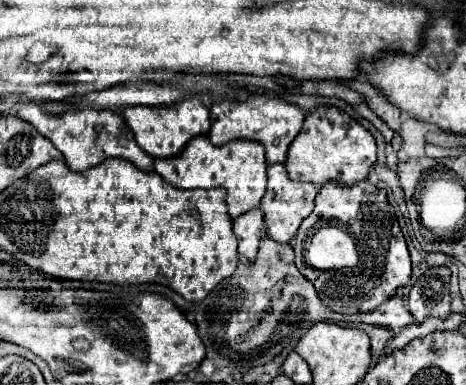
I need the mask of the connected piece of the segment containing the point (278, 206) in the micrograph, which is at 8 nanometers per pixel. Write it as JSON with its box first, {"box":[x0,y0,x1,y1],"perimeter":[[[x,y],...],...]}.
{"box":[260,164,318,242],"perimeter":[[[270,164],[266,168],[266,176],[268,176],[268,188],[266,188],[266,194],[260,202],[260,210],[264,214],[268,236],[276,242],[290,242],[292,236],[296,236],[300,222],[312,212],[314,196],[318,192],[318,188],[314,184],[308,184],[308,182],[290,180],[284,164]]]}

